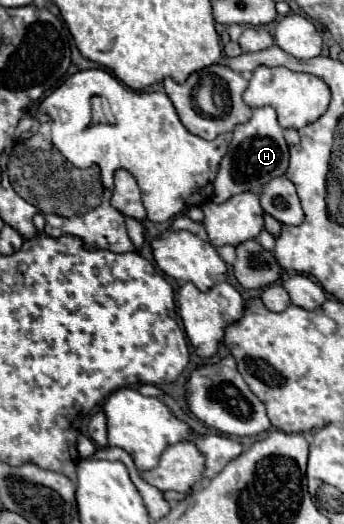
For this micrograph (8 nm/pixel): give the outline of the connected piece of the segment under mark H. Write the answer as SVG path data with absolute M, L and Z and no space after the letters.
M259 107L253 109L253 117L243 123L241 127L235 127L233 139L229 143L227 155L221 161L217 179L215 179L215 203L225 203L233 195L241 191L259 191L265 187L271 179L285 173L289 163L289 145L285 143L283 129L277 123L277 115L271 107Z

